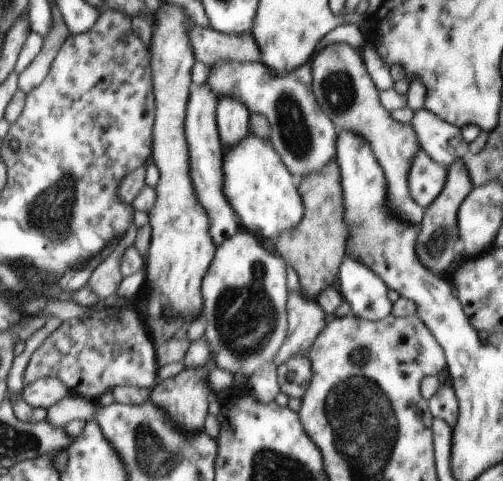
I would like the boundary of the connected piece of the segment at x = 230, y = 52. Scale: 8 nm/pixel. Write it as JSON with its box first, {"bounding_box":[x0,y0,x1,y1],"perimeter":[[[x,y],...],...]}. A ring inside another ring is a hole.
{"bounding_box":[188,25,260,65],"perimeter":[[[190,25],[188,39],[195,52],[196,61],[214,65],[216,61],[238,61],[238,63],[260,63],[260,51],[250,32],[240,35],[218,33],[212,28]]]}

